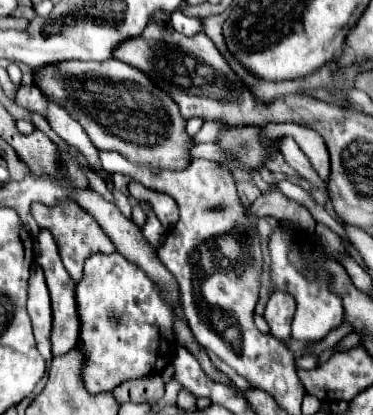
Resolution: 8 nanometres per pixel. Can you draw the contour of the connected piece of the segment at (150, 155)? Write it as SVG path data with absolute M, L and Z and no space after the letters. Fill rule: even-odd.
M65 60L33 70L39 90L75 118L95 148L119 150L135 164L183 170L189 164L189 136L175 102L143 72L119 60Z

